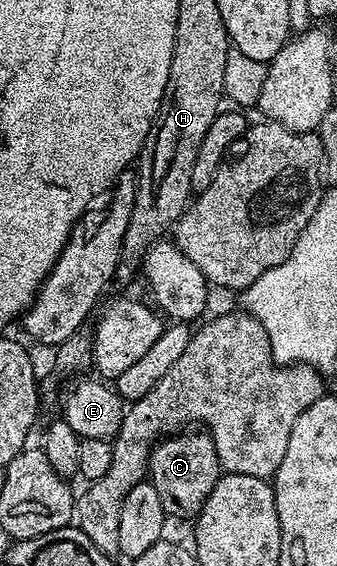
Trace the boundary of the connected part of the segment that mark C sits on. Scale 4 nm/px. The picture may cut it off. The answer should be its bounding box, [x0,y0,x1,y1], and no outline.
[147,431,221,519]

